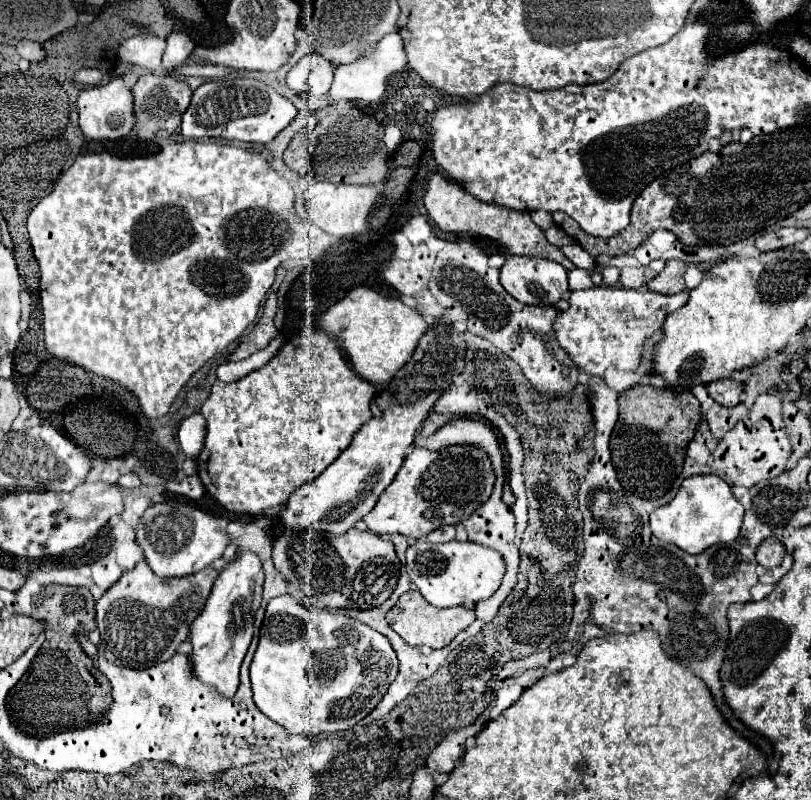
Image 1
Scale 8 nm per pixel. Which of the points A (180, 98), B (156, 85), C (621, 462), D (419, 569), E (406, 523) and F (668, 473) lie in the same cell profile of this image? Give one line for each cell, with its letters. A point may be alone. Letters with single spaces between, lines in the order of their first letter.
A B
C F
D
E

